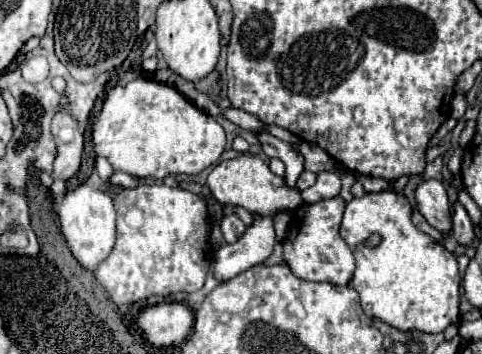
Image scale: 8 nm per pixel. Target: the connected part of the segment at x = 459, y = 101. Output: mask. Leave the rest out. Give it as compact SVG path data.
M456 94L452 100L452 116L458 120L462 118L466 112L466 96L464 94Z

